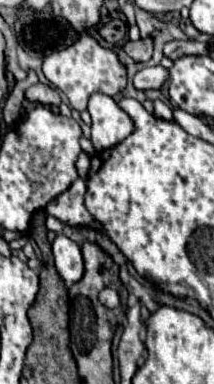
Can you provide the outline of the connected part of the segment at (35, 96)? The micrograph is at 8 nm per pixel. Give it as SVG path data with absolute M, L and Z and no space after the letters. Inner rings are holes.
M41 82L29 86L25 90L25 98L33 100L33 102L41 102L41 104L55 104L55 106L59 106L59 102L61 102L59 92L53 86L47 86L47 84L41 84Z

